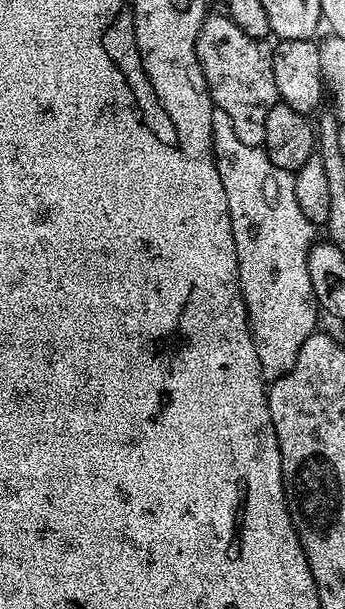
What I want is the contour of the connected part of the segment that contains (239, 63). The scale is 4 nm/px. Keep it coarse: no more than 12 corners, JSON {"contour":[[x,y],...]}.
{"contour":[[229,16],[196,39],[214,108],[248,147],[279,104],[272,49]]}

